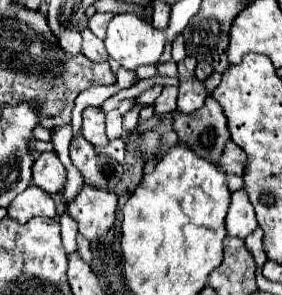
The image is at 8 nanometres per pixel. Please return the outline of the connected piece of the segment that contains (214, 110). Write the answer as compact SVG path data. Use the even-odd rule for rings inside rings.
M209 96L205 106L191 114L171 112L173 114L173 128L183 144L187 144L197 156L219 164L223 146L229 140L227 118L219 104Z

